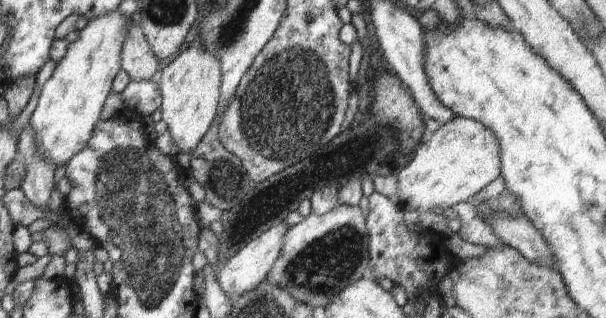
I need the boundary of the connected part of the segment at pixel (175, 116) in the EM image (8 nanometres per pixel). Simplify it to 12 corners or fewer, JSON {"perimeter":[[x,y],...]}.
{"perimeter":[[196,38],[158,73],[161,118],[191,154],[218,114],[220,61]]}

